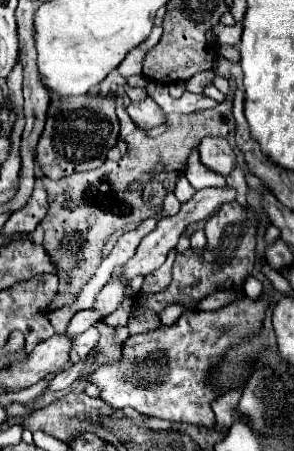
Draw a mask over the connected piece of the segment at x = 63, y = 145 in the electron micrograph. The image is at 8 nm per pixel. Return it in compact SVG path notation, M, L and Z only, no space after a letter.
M51 93L51 107L47 109L45 129L37 143L35 155L37 163L43 169L43 175L49 179L63 179L77 171L91 171L103 165L107 151L117 143L119 119L115 115L113 95L95 95L83 97L81 103L69 103L65 107L63 97Z

